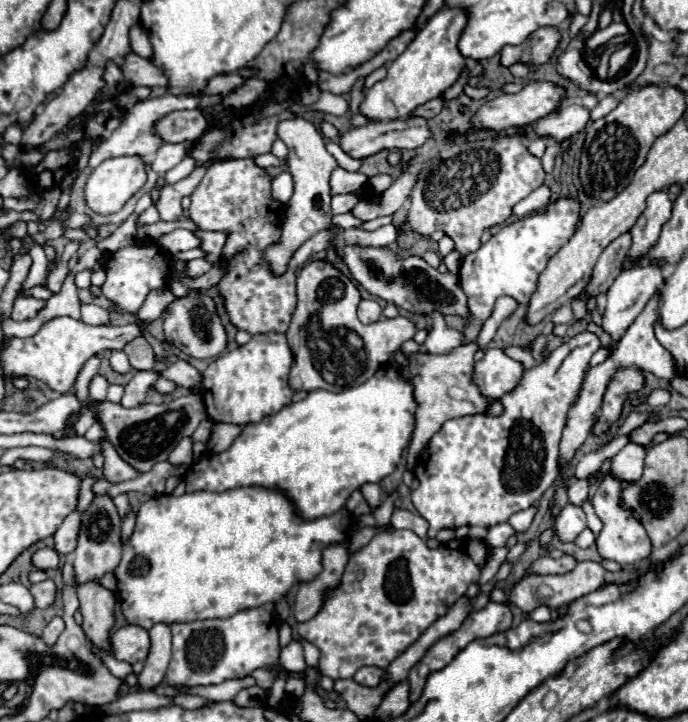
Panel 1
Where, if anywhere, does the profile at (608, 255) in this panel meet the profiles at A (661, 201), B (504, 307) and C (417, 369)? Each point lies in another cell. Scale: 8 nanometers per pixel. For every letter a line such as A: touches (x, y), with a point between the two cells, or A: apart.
A: touches (630, 244)
B: apart
C: apart

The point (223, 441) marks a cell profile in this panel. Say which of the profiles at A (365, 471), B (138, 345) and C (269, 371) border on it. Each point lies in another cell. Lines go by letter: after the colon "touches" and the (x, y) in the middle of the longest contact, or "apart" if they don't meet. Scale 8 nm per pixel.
A: touches (230, 446)
B: apart
C: touches (228, 422)

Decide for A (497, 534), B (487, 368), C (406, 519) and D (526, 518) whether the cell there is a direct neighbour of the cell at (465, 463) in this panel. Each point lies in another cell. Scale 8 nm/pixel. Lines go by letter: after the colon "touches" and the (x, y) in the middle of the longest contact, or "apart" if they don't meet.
A: touches (497, 523)
B: touches (515, 387)
C: touches (425, 520)
D: touches (521, 510)

